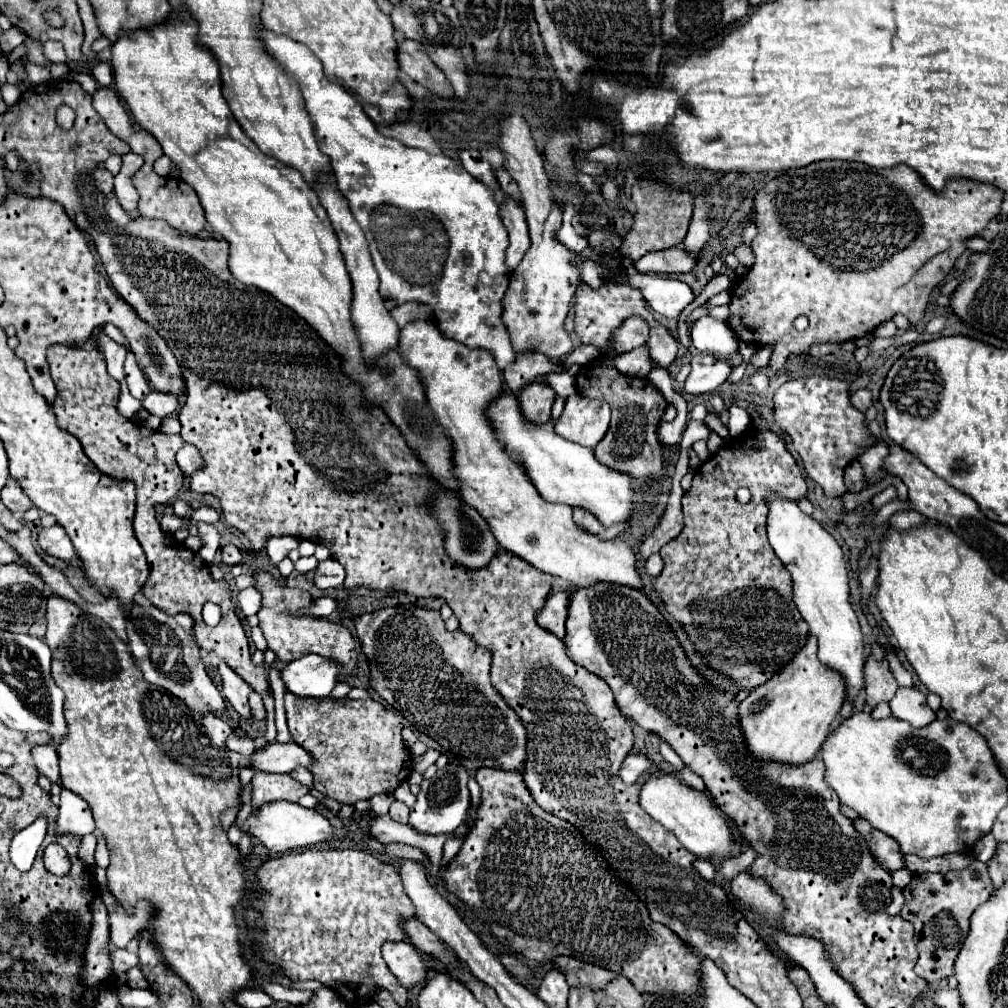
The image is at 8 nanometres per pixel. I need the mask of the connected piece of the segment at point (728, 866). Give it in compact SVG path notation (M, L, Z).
M748 847L740 857L736 859L728 859L717 870L719 875L727 875L728 878L736 876L738 873L748 869L756 857L756 851L752 847Z

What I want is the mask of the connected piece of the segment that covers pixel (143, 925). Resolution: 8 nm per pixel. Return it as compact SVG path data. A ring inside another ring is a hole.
M142 901L134 907L134 913L128 913L116 907L114 915L110 915L110 943L116 949L124 949L132 939L138 939L142 931L148 929L148 921L152 917L152 905Z

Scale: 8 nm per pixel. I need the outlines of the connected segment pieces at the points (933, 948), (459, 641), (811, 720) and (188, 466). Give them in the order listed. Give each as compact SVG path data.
M974 859L966 869L948 873L918 873L910 885L902 889L906 901L900 917L914 925L914 941L918 947L916 973L928 983L946 979L952 975L954 961L962 949L962 941L968 937L970 917L978 905L992 897L994 885L990 881L986 863Z
M400 605L400 607L386 607L374 613L364 613L356 619L356 633L358 639L362 643L362 651L368 657L370 663L370 679L372 679L372 687L374 691L386 699L398 713L402 713L418 731L422 731L424 735L436 739L440 743L440 747L444 747L446 751L454 753L456 757L460 757L460 763L466 769L480 769L480 767L500 767L500 769L508 769L508 771L520 771L524 761L526 761L526 729L522 725L522 721L516 717L514 709L510 709L510 705L502 699L502 695L496 693L496 689L490 683L490 651L478 647L466 633L462 631L454 631L448 633L444 627L444 621L440 617L438 611L426 611L422 607L410 607L410 605Z
M810 635L806 647L770 681L756 687L740 705L738 717L744 743L756 761L786 765L810 763L830 733L830 723L838 715L844 699L844 679L826 669L818 657L818 643Z
M184 443L182 449L178 449L178 453L176 453L176 461L186 475L192 475L194 471L198 471L202 467L202 453L198 447Z

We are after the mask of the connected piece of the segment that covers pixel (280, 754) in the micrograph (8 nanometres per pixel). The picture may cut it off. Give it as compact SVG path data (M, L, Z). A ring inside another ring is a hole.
M272 743L264 749L254 751L250 759L244 763L252 765L258 771L268 771L268 773L290 773L296 767L310 767L314 765L314 757L306 753L298 743Z

